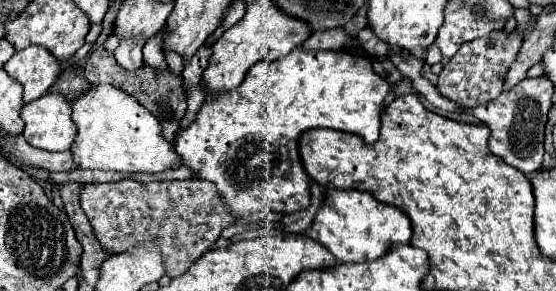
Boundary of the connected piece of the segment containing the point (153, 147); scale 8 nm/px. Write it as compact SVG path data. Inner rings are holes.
M92 85L86 93L72 101L74 123L78 127L72 159L80 169L126 171L126 173L158 173L176 169L182 159L174 153L172 145L162 137L162 127L146 107L132 95L114 85Z

